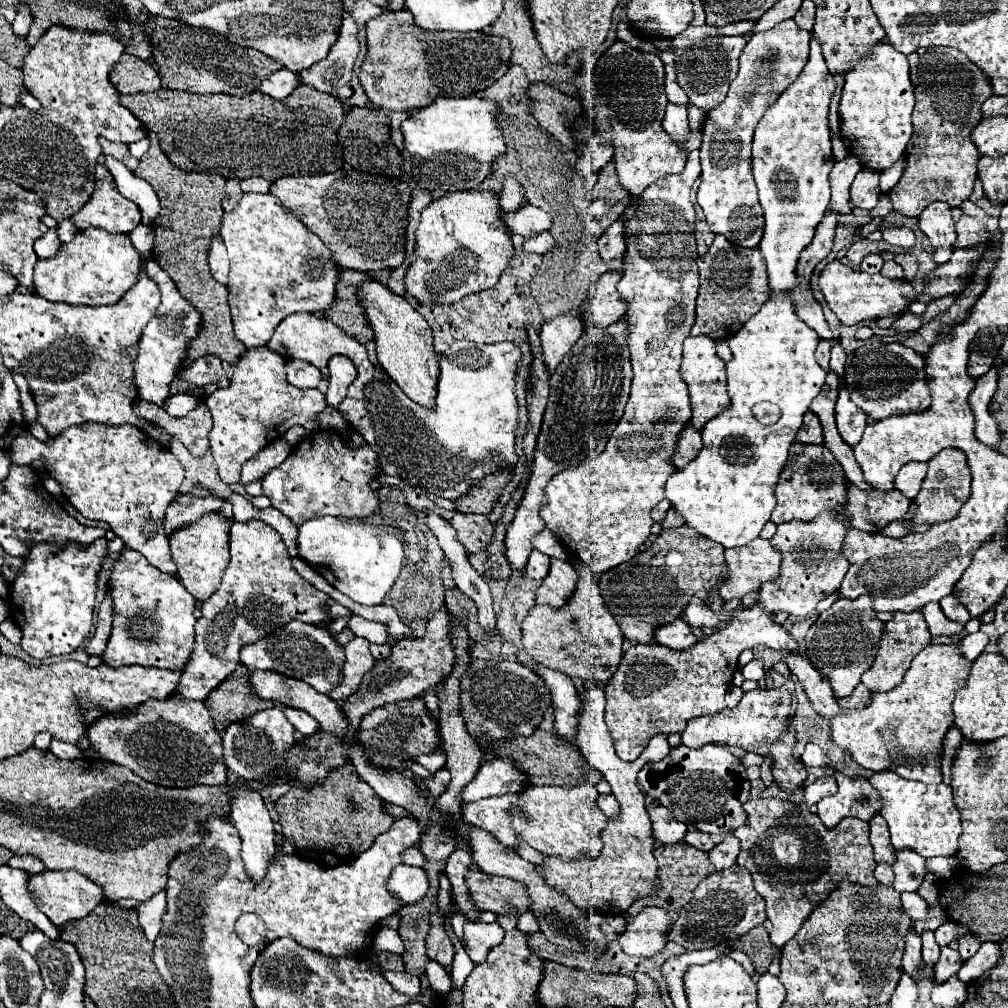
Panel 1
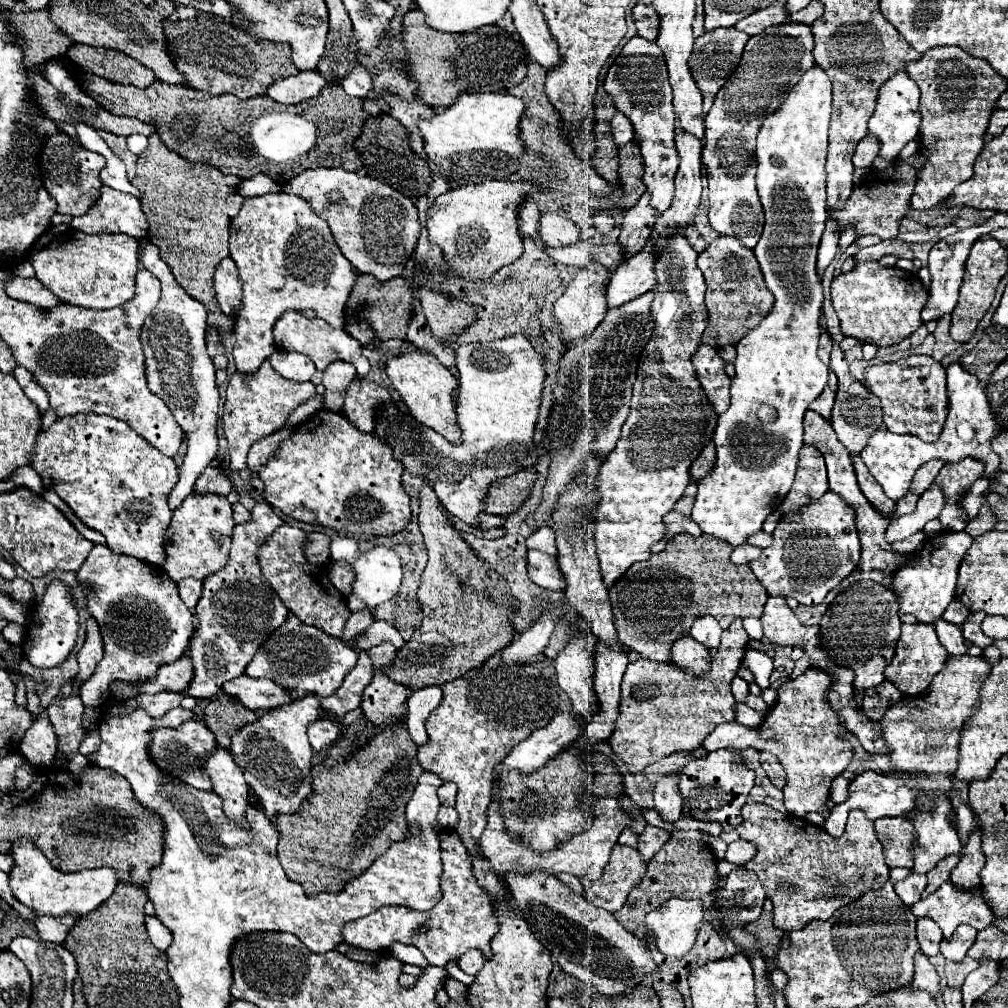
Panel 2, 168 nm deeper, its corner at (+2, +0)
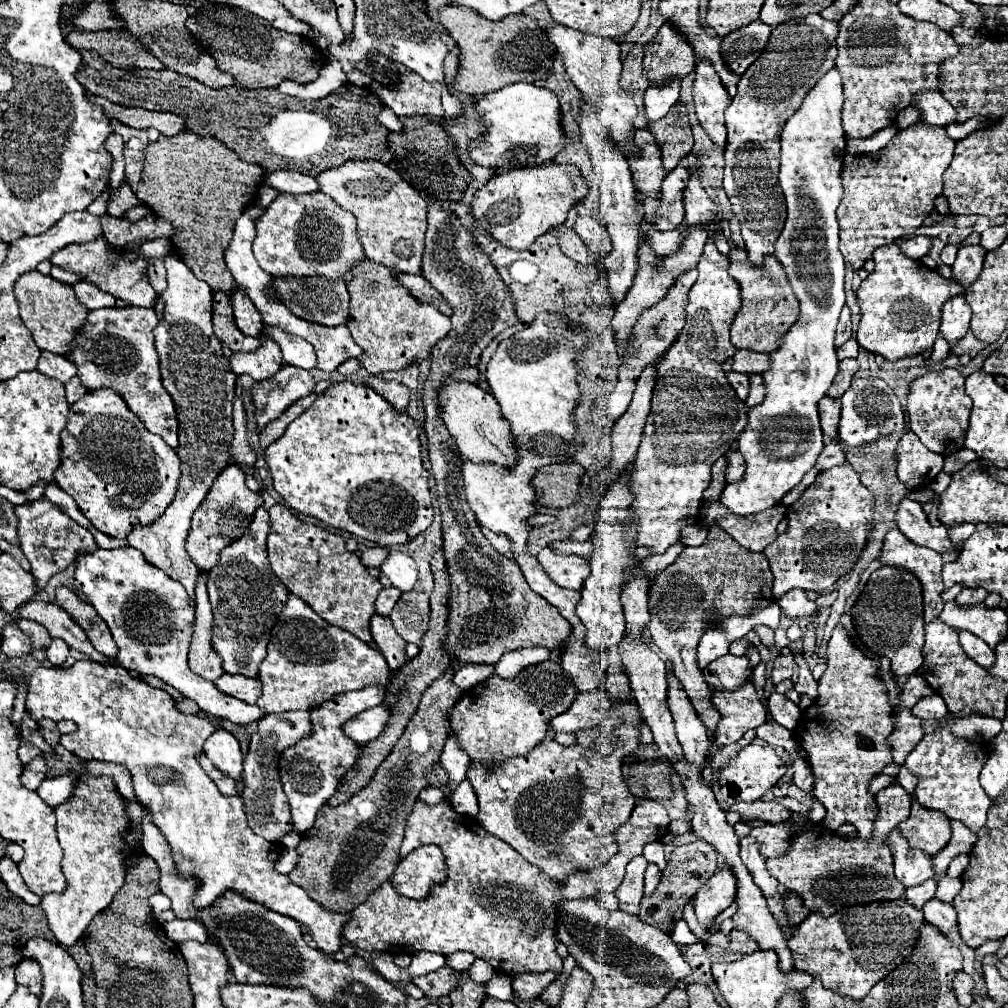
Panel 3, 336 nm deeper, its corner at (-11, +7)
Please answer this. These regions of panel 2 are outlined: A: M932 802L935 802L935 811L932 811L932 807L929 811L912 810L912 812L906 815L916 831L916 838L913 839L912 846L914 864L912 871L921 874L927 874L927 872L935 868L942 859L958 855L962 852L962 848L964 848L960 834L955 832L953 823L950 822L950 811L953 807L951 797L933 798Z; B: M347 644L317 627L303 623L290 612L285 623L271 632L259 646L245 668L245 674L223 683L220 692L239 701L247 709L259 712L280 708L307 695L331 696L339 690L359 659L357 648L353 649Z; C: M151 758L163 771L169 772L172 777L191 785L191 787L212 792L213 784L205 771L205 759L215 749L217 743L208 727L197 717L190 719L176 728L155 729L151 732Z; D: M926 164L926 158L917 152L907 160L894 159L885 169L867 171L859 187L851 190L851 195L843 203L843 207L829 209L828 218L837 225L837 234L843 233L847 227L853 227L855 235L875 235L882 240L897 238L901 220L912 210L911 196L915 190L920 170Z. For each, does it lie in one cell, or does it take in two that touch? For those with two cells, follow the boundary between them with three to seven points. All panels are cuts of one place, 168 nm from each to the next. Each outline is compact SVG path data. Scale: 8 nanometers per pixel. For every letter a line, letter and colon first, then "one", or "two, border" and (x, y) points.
A: one
B: two, border (245, 674), (273, 680), (292, 699)
C: one
D: one

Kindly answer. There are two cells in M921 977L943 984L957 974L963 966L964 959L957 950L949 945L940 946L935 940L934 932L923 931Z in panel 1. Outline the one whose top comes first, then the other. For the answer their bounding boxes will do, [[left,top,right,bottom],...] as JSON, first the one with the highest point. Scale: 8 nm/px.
[[919,931,940,981],[934,945,964,984]]

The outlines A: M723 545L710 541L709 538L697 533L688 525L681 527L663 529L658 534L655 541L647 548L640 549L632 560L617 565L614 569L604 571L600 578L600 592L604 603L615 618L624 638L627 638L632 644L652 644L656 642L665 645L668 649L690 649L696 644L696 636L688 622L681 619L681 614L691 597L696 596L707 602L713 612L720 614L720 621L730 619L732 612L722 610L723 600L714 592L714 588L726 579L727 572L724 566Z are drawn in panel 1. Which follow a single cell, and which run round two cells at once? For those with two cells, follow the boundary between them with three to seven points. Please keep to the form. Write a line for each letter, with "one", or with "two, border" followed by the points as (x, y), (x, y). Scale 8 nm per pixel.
A: two, border (680, 616), (676, 616), (668, 623), (663, 623), (652, 634), (654, 641)

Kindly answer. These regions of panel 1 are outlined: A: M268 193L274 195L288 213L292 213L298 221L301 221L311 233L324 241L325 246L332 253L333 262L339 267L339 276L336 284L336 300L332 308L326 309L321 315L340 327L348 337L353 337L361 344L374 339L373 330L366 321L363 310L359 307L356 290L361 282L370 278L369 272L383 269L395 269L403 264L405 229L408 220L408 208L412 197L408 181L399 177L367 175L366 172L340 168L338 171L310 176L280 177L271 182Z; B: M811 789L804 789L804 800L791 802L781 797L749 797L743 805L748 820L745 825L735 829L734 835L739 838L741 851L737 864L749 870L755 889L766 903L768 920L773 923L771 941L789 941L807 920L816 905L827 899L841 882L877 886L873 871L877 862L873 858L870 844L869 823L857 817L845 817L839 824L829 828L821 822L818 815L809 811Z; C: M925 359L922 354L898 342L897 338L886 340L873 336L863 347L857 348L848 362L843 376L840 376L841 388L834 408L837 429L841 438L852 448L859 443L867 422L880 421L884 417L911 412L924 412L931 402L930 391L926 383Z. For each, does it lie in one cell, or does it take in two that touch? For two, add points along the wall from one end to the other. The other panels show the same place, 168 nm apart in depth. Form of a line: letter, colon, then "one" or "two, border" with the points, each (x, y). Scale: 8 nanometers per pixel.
A: two, border (339, 268), (353, 268), (368, 274)
B: one
C: two, border (841, 386), (847, 390), (849, 397), (867, 415), (867, 421)

